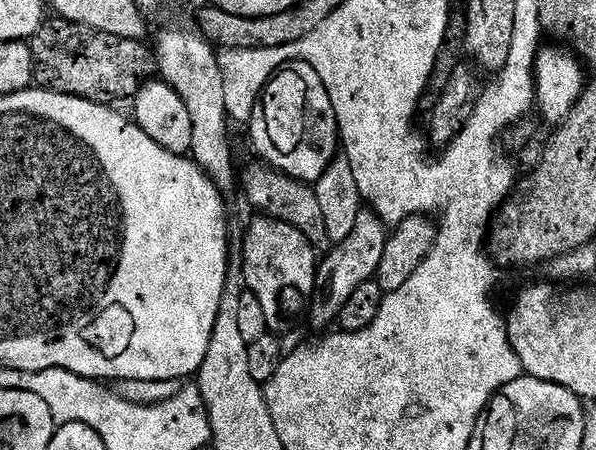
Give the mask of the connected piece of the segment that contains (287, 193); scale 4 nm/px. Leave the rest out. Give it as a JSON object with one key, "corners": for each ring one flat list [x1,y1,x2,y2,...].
{"corners":[[257,165,261,167,249,167,245,171,245,176,240,176,239,183,245,186,245,199,262,216,270,219,278,219,287,225,295,225,303,237,312,245,314,251,325,253,330,250,331,244,327,237,327,224,323,218,319,197,316,190,310,184,301,183,297,179,292,179,289,175,284,175,281,171,275,170,268,165]]}

